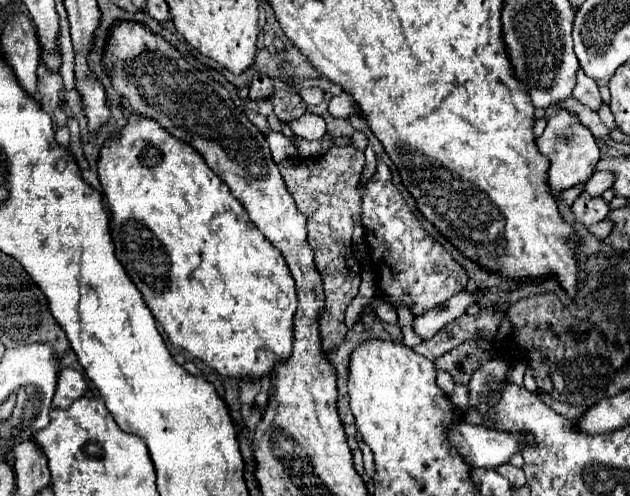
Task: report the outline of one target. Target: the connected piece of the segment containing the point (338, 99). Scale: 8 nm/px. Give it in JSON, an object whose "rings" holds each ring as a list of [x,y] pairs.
{"rings":[[[342,90],[342,92],[338,92],[338,94],[332,96],[330,106],[328,106],[328,112],[330,112],[334,118],[348,118],[348,116],[352,116],[354,112],[360,112],[360,110],[358,110],[358,104]]]}

